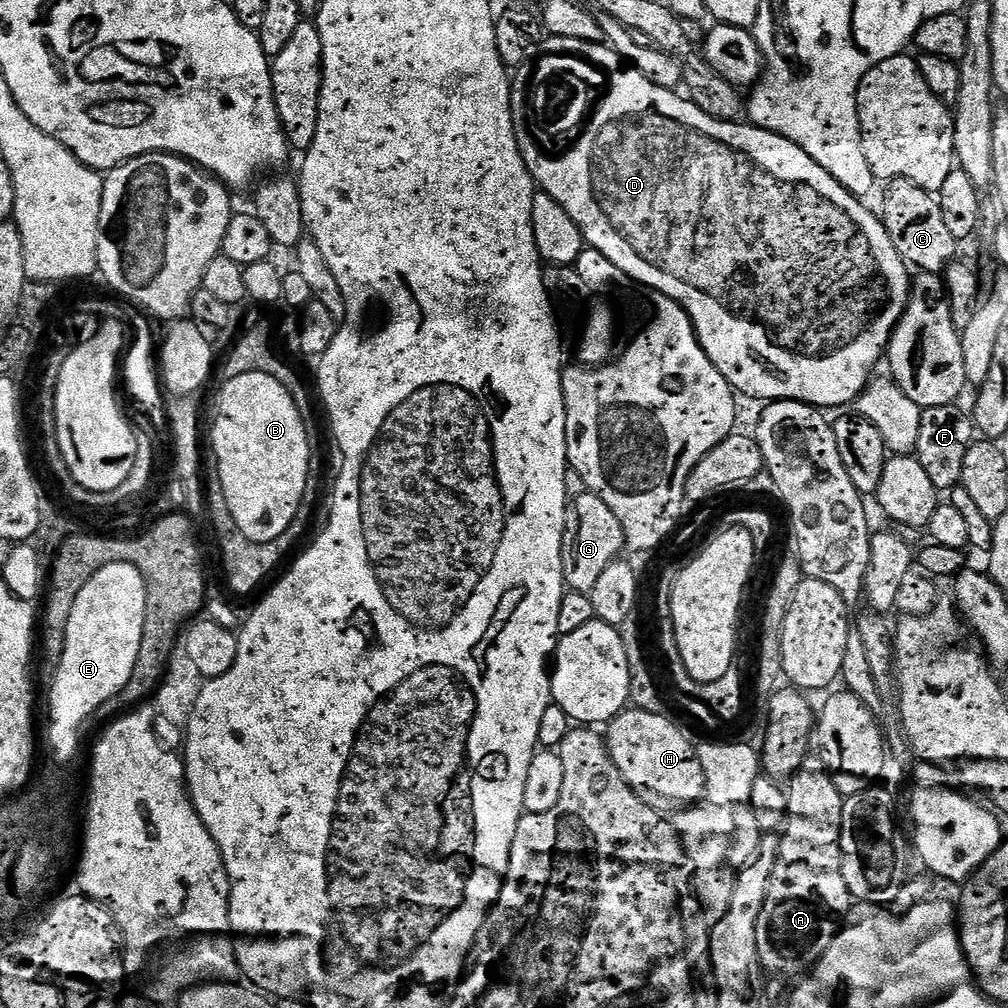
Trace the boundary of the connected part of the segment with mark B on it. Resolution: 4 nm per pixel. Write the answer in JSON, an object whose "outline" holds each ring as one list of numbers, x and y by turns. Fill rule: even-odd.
{"outline":[[242,374,233,380,224,380,221,385,220,401,216,404,216,421,212,424,212,452,216,455,214,463,220,472,222,490,226,494,226,506,230,506,230,514,234,514,234,522,238,522,238,530,242,530,242,534,246,534,246,538,250,538,250,542,265,544,271,540,278,540,290,526,290,522,294,522,294,518,302,511,303,504,300,503,303,502,304,491,308,488,308,471,312,468,312,448,308,445,309,425,302,418,294,398,286,390,286,386,282,386,282,382,278,382,278,378,270,378,270,374]]}

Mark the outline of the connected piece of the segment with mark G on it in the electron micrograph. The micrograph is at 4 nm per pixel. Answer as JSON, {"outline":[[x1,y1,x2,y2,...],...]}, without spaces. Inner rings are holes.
{"outline":[[586,491,571,501,562,538,564,583,571,591,592,593,606,566,617,563,621,559,620,551,625,551,625,548,622,522,618,522,602,498]]}

